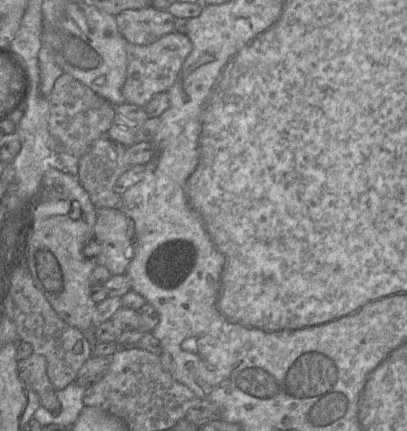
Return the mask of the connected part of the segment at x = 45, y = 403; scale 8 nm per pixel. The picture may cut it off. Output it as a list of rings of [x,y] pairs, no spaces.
[[[33,353],[18,361],[17,373],[19,378],[38,394],[41,406],[53,415],[61,412],[56,390],[47,375],[47,363],[44,356]]]

